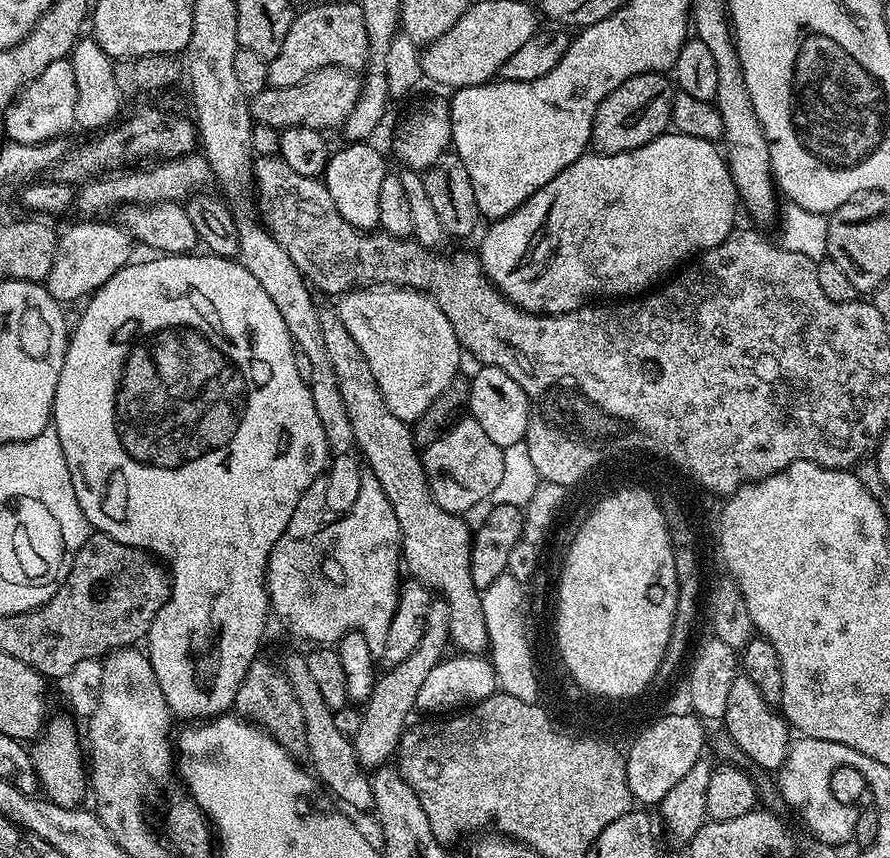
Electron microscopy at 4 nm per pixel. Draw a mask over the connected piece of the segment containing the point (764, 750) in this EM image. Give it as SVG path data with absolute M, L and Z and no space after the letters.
M737 674L733 684L730 685L722 727L742 756L744 754L746 759L753 760L760 768L778 770L789 754L789 749L784 748L784 739L787 738L789 729L786 727L783 715L772 708L775 707L766 698L762 698L758 686L754 686L754 682L750 682L748 676Z

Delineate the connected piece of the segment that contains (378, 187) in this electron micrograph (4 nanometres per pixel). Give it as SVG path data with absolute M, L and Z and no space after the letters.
M372 142L345 143L328 157L328 165L322 177L326 190L330 190L330 198L334 198L334 206L346 222L355 228L372 230L380 223L378 218L378 194L382 190L382 178L390 175L390 168L384 165L384 156Z

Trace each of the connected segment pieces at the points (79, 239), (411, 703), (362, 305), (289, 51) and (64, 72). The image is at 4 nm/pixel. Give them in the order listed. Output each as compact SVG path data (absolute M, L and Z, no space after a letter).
M84 218L79 222L81 224L72 224L57 235L54 266L50 266L46 281L50 295L64 306L68 306L71 300L83 301L91 296L133 259L132 234L120 227L119 223L100 224L104 222L92 218Z
M443 598L433 599L430 610L426 614L426 630L422 634L422 642L418 642L418 646L414 650L414 654L410 654L410 658L406 658L406 662L393 664L387 670L379 673L376 685L372 688L372 694L362 708L362 726L358 726L358 734L354 737L352 745L356 751L358 762L365 770L375 770L385 763L384 760L388 755L395 753L400 746L400 737L406 731L406 725L409 723L408 715L414 712L416 708L416 699L418 698L418 690L422 687L422 682L426 679L426 674L430 674L430 670L434 670L434 666L438 666L438 662L445 659L446 653L450 648L450 622L448 621L448 603Z
M387 286L357 288L355 292L345 292L343 296L339 297L338 304L340 304L338 305L338 311L342 318L342 326L346 326L346 330L350 330L350 338L354 338L354 342L358 342L362 354L366 354L366 362L370 362L374 382L378 382L378 390L382 390L382 398L386 402L386 406L390 406L390 410L399 420L415 422L419 416L426 414L430 402L434 402L434 398L438 398L438 394L442 394L442 390L446 390L446 386L450 386L450 382L457 379L459 372L456 371L460 368L462 349L458 338L454 334L454 326L450 322L450 318L446 318L446 314L442 314L442 310L433 296L427 292L415 292L412 288L389 288Z
M359 3L316 4L305 12L297 11L282 50L268 61L268 82L271 87L294 86L314 70L323 68L351 68L360 70L368 63L368 44L365 19Z
M71 59L50 62L34 82L21 90L16 101L8 107L2 124L13 144L41 144L63 137L63 132L76 128L74 106L78 103L78 86L74 82L74 66Z

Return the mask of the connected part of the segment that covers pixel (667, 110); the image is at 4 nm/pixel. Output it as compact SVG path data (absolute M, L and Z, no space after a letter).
M647 72L631 76L598 106L594 114L591 147L601 156L609 156L646 146L646 142L663 136L672 123L673 95L673 81L665 73Z

